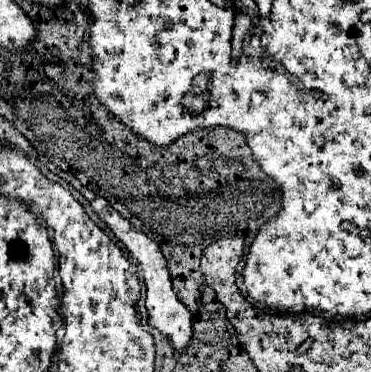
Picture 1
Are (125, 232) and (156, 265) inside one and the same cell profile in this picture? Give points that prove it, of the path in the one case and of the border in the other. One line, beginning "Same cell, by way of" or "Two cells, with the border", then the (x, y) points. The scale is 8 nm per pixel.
Same cell, by way of (137, 251)

